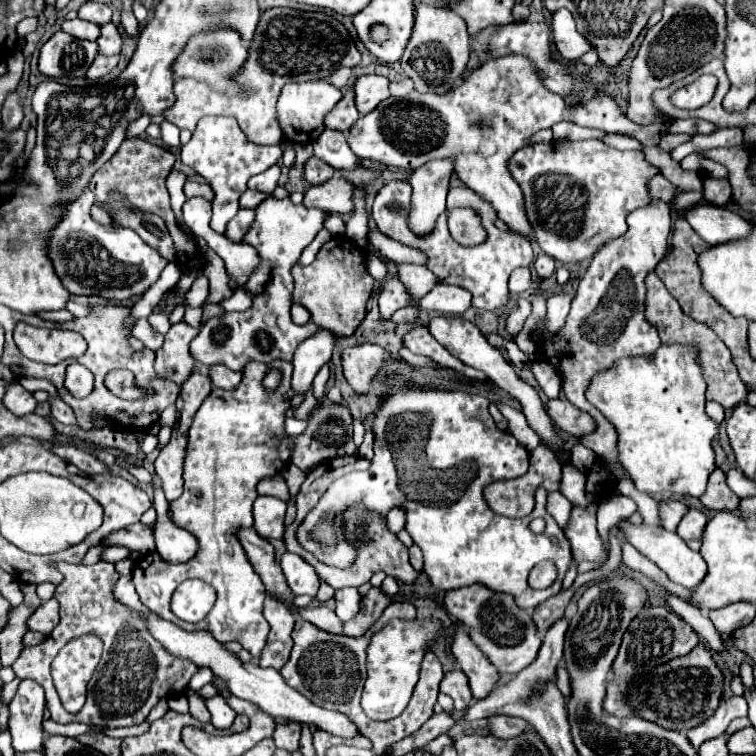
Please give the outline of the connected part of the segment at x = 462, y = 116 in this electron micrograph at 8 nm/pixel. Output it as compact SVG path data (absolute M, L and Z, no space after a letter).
M504 56L484 62L444 96L412 92L406 98L384 100L376 110L360 116L348 130L348 144L358 158L378 160L384 166L404 170L416 170L430 160L452 160L456 176L488 200L498 212L498 218L504 220L512 232L530 236L532 230L524 212L524 196L508 170L508 160L516 150L524 148L536 132L552 128L562 120L604 132L628 134L640 140L642 146L656 146L666 132L666 124L640 126L630 122L616 98L604 90L596 90L588 102L574 108L566 106L558 94L542 86L528 58Z

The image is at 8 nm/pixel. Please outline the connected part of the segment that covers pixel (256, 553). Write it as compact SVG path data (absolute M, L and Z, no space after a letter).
M240 528L238 530L238 538L240 538L240 544L242 544L242 548L244 548L250 564L260 574L260 578L262 578L268 594L280 598L282 602L290 604L290 608L294 608L292 606L294 594L288 590L284 574L282 574L278 562L274 560L274 548L272 548L272 544L268 540L260 538L254 528Z

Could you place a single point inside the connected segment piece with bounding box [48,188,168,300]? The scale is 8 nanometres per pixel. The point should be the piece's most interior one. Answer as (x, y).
(90, 259)

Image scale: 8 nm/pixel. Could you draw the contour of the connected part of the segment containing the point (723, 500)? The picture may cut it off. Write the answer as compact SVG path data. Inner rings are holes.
M716 468L716 470L710 474L708 488L706 488L706 492L700 496L700 502L702 502L708 510L720 512L720 510L736 510L738 504L740 504L740 498L728 488L726 478L724 478L724 472L722 472L720 468Z

